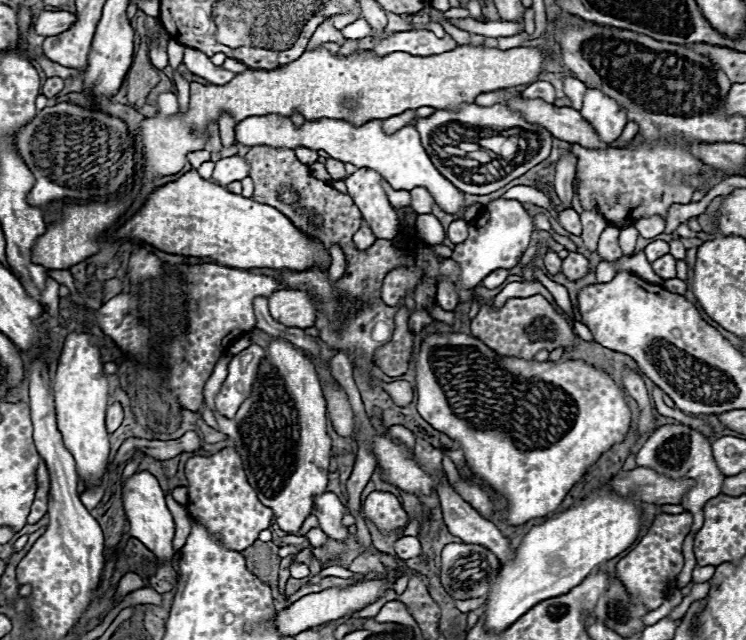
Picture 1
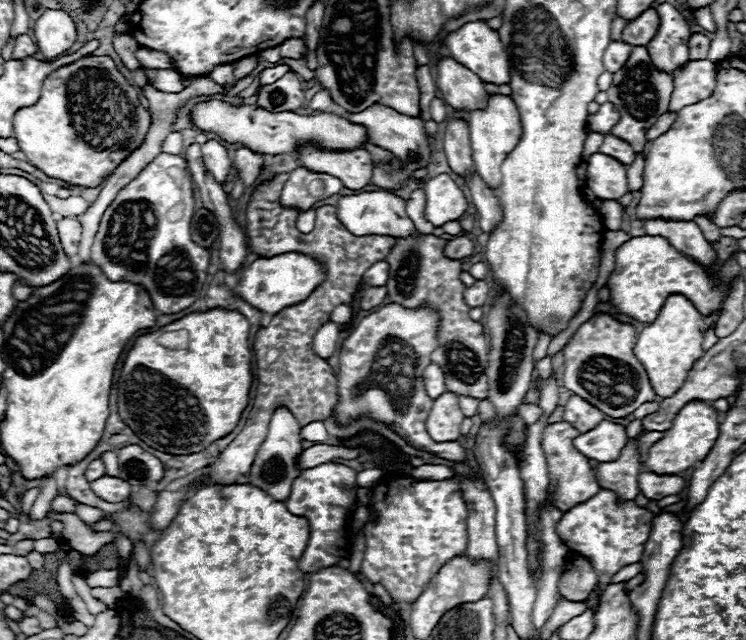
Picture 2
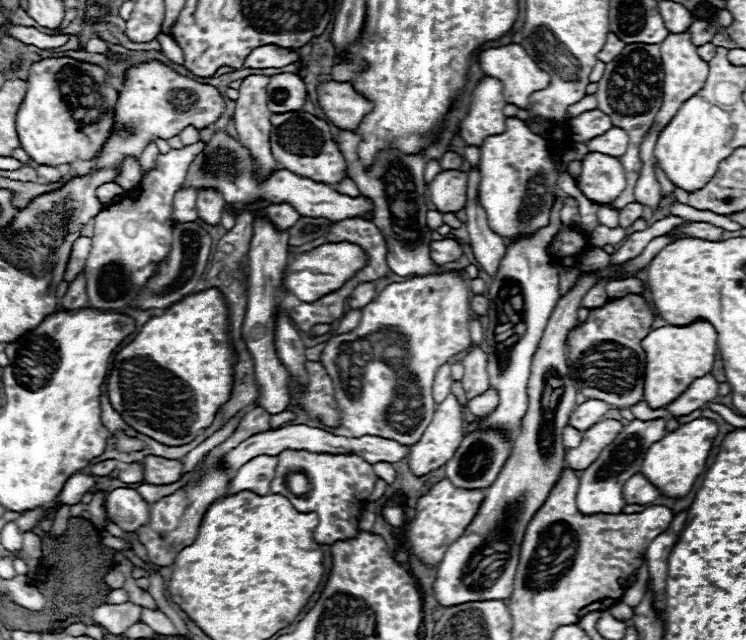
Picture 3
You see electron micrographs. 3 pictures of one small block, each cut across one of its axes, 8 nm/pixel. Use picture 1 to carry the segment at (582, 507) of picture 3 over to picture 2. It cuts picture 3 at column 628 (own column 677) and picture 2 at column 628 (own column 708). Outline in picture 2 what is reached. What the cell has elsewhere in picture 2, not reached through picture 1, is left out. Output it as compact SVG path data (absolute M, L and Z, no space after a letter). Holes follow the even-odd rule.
M632 438L626 448L622 450L622 454L618 456L618 460L612 460L612 462L602 462L596 470L596 478L600 482L600 488L604 490L612 490L616 492L622 500L634 500L636 494L640 492L638 488L638 472L640 472L640 462L638 462L638 452L636 452L636 446L634 446L634 440L638 438Z

